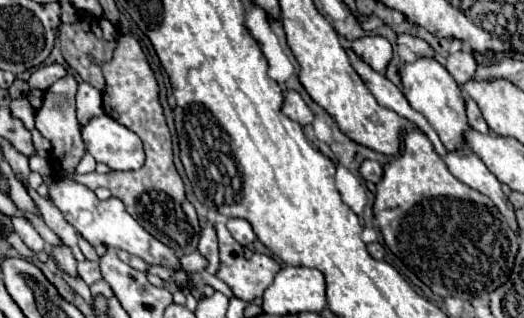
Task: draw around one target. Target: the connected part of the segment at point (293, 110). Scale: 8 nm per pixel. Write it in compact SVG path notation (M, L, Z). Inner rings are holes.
M287 91L285 103L283 103L283 113L285 113L289 119L297 121L301 127L311 125L313 119L315 119L313 111L307 107L307 103L303 101L303 97L301 97L297 91Z

